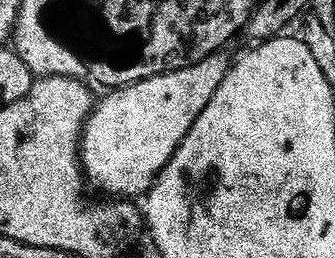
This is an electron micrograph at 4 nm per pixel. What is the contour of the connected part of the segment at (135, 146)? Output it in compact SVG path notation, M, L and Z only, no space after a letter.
M217 53L198 61L198 65L190 65L186 69L167 71L165 75L150 77L141 83L132 83L128 87L113 90L104 100L97 102L92 109L92 116L84 127L84 138L80 141L80 161L84 168L84 178L101 191L101 196L115 197L136 201L147 196L156 178L166 169L166 165L174 157L180 142L190 133L194 121L210 105L214 93L226 81L228 70L233 60L227 59L224 53Z

